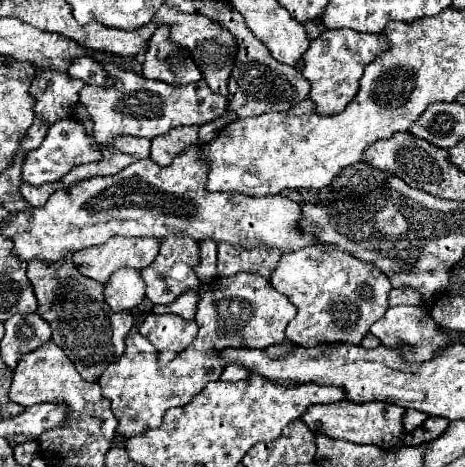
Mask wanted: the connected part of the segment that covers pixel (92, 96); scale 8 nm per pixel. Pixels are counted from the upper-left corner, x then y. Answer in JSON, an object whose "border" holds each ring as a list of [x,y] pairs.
{"border":[[[101,62],[109,76],[109,82],[101,86],[83,86],[79,94],[79,104],[87,110],[93,122],[93,138],[97,144],[107,144],[117,136],[135,136],[153,140],[159,134],[167,134],[177,126],[207,124],[225,114],[227,98],[211,92],[207,82],[199,80],[187,86],[173,86],[159,80],[147,80],[133,74],[113,62]]]}

